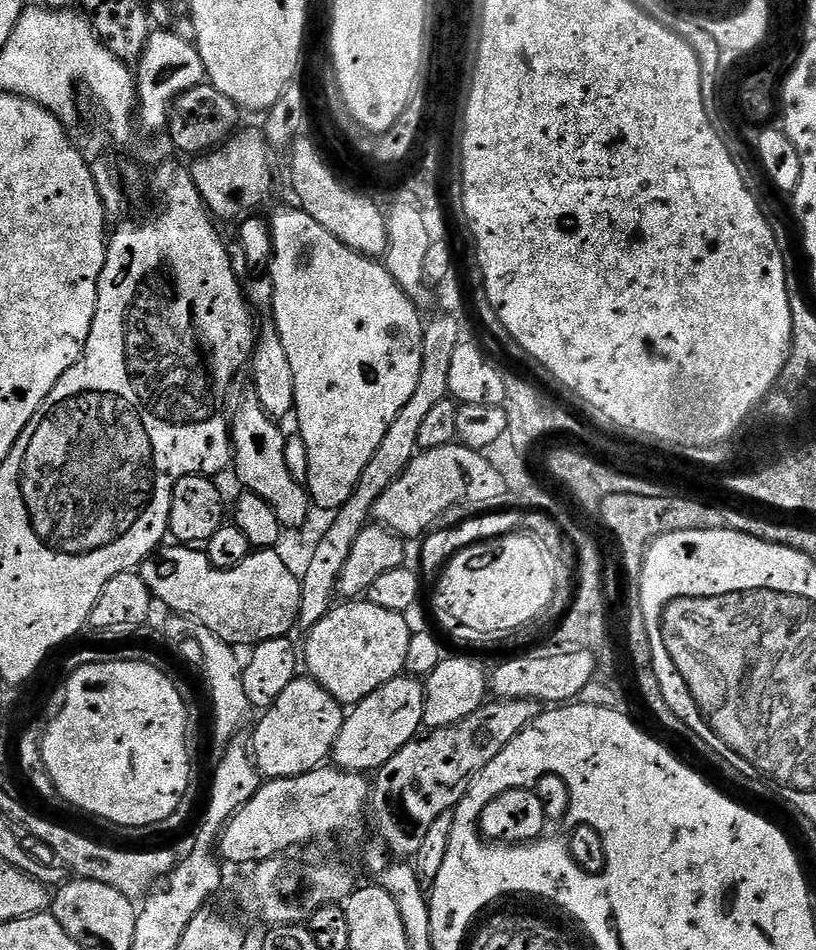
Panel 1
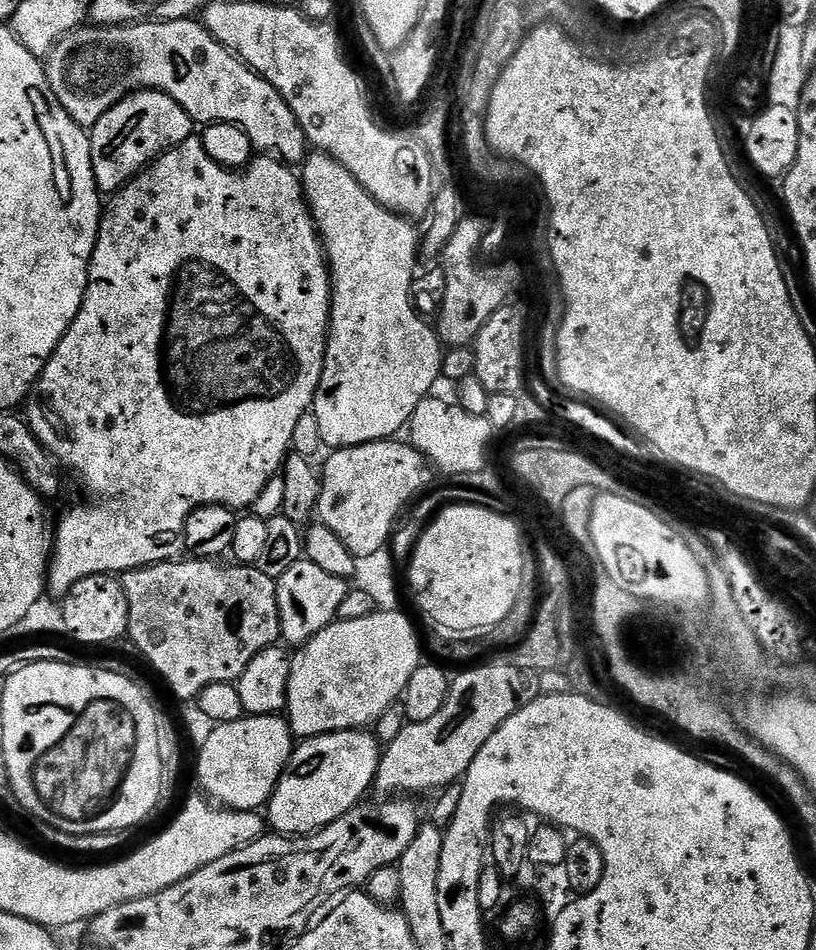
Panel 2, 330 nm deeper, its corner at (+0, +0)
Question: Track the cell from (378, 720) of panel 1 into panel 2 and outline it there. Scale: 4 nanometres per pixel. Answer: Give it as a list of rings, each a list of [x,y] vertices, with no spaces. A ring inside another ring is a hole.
[[[368,730],[331,732],[301,739],[293,747],[282,778],[266,805],[266,820],[273,833],[299,838],[330,826],[356,807],[376,783],[382,745]]]

